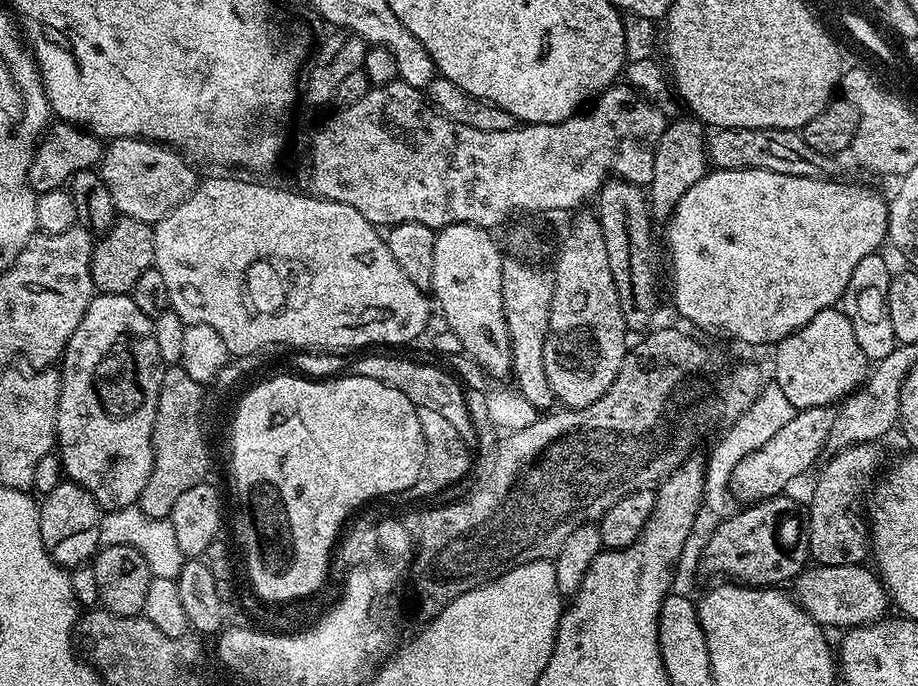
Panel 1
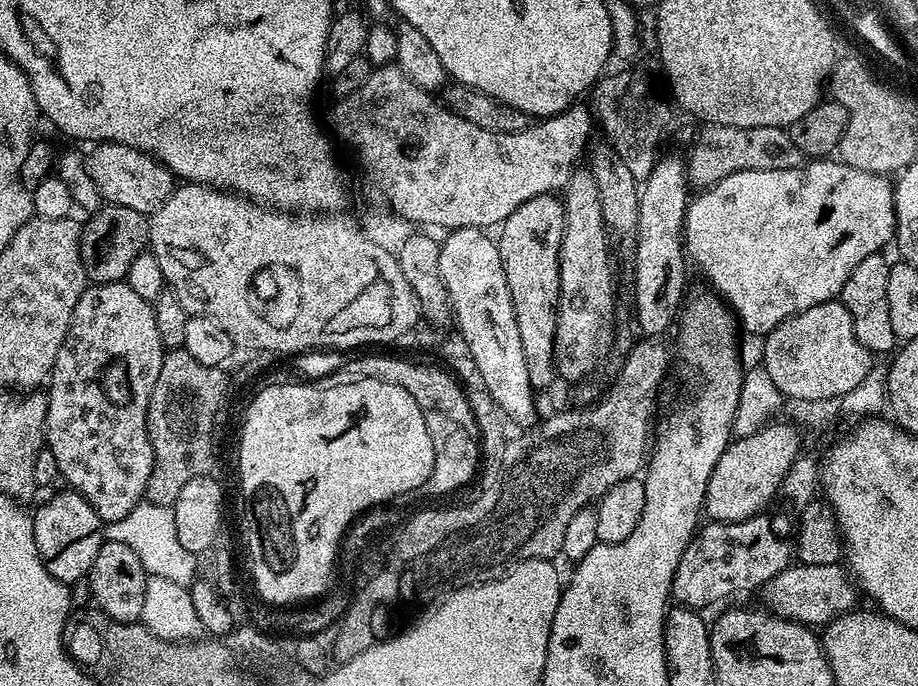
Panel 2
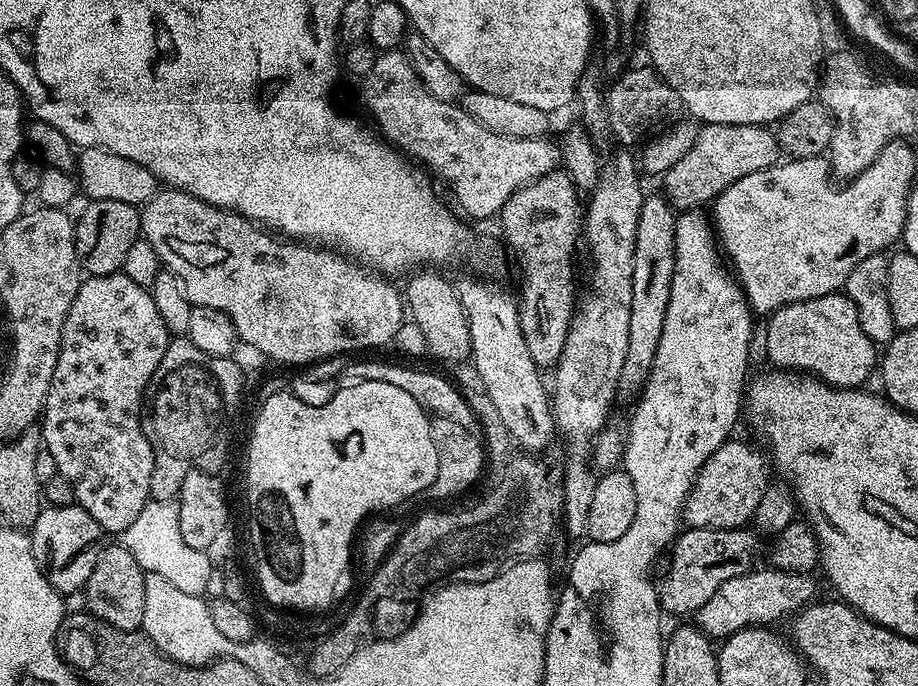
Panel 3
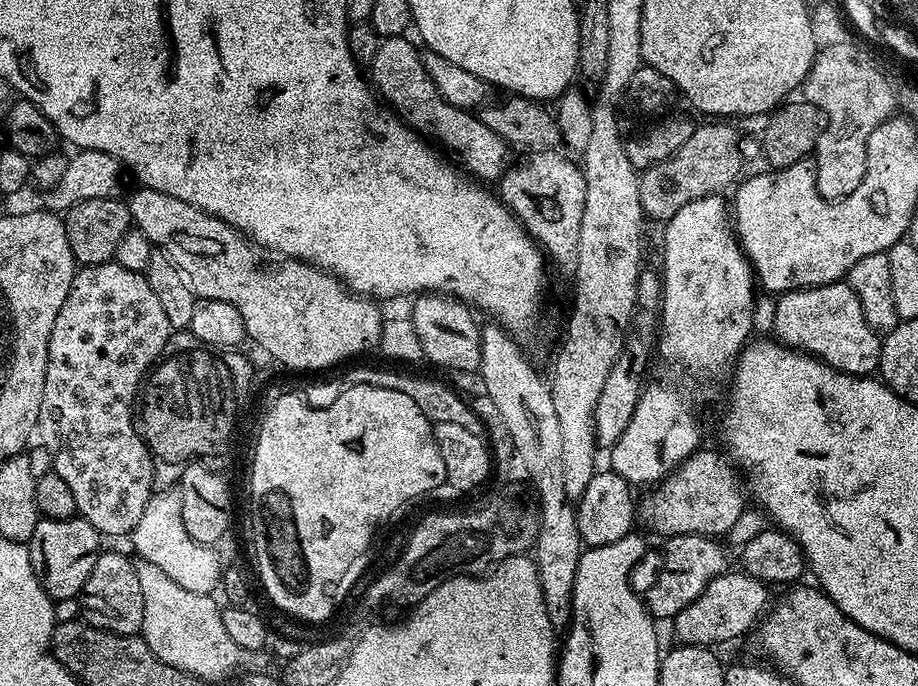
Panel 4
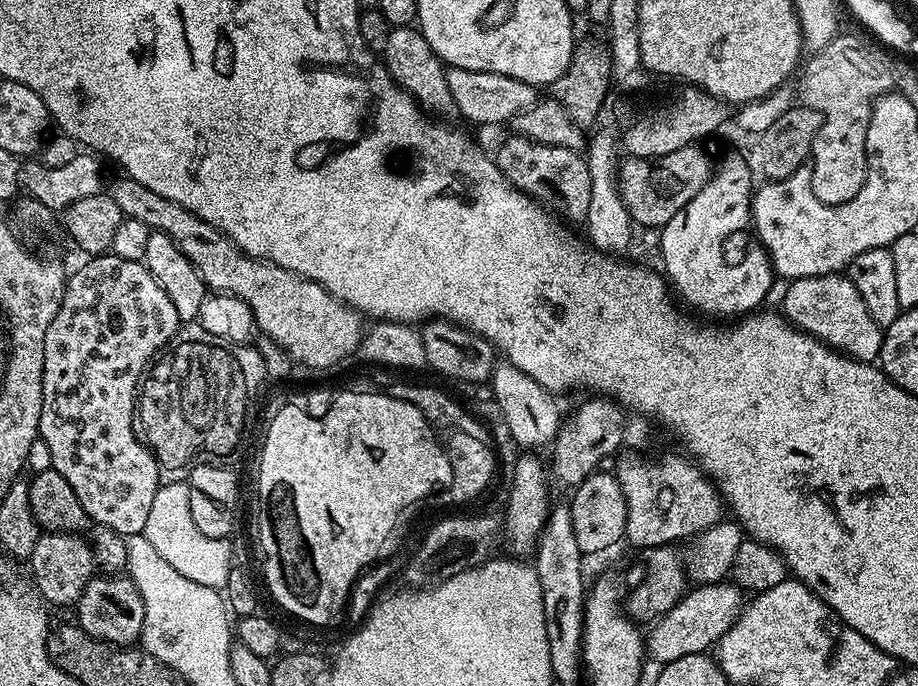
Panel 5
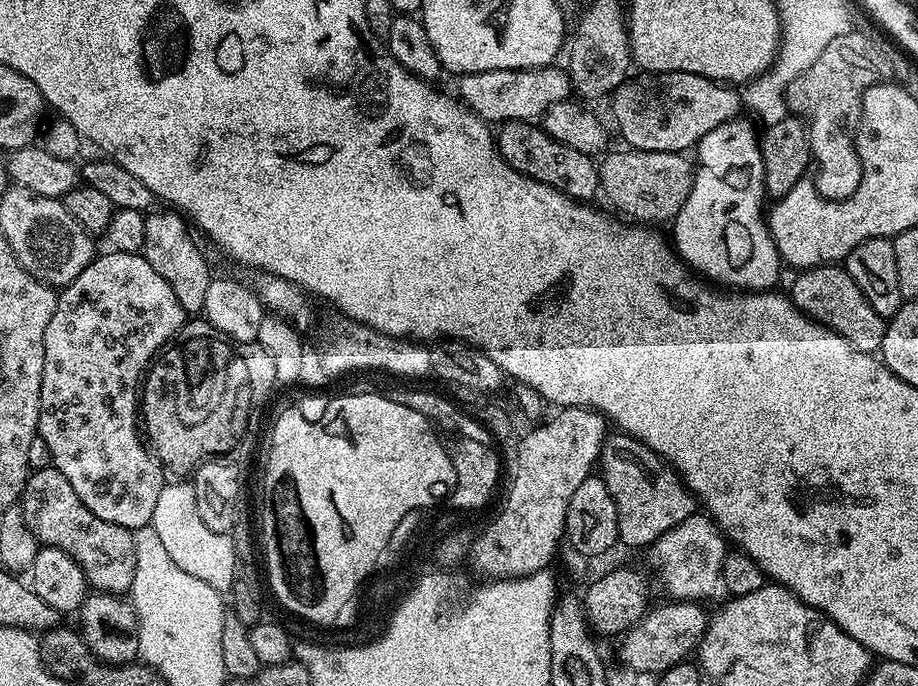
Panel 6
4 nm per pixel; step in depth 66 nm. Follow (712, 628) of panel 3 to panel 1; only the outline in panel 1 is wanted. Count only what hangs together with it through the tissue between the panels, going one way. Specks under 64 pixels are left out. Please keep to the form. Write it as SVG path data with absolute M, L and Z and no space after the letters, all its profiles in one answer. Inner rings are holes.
M843 564L842 566L809 566L796 577L794 581L794 599L806 615L814 618L814 622L823 626L825 629L840 628L847 630L856 628L860 624L874 624L878 620L885 619L887 608L890 608L890 597L884 583L881 582L879 575L871 567L864 564Z

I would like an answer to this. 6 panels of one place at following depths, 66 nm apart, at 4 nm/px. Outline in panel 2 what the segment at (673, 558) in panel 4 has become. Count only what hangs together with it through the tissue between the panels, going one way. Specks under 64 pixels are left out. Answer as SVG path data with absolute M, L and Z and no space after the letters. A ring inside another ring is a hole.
M768 515L751 516L742 522L705 523L686 546L682 562L678 562L678 570L672 579L671 599L686 608L705 610L704 608L734 595L735 592L763 589L770 578L792 567L793 517L780 516L775 520Z

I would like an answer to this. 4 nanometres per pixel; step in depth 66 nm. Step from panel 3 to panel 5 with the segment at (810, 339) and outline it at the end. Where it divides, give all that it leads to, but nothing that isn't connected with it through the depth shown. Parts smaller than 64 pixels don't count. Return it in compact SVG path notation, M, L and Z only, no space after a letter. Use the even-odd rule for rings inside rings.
M831 272L825 276L798 278L787 287L782 315L788 323L854 360L872 362L879 357L884 329L874 322L874 318L870 318L870 310L866 310L862 294L858 294L847 274Z

